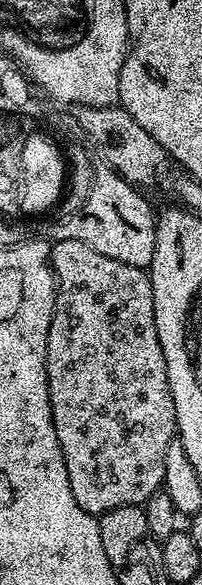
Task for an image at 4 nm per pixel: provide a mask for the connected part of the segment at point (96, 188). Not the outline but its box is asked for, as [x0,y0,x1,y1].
[52,163,156,269]

